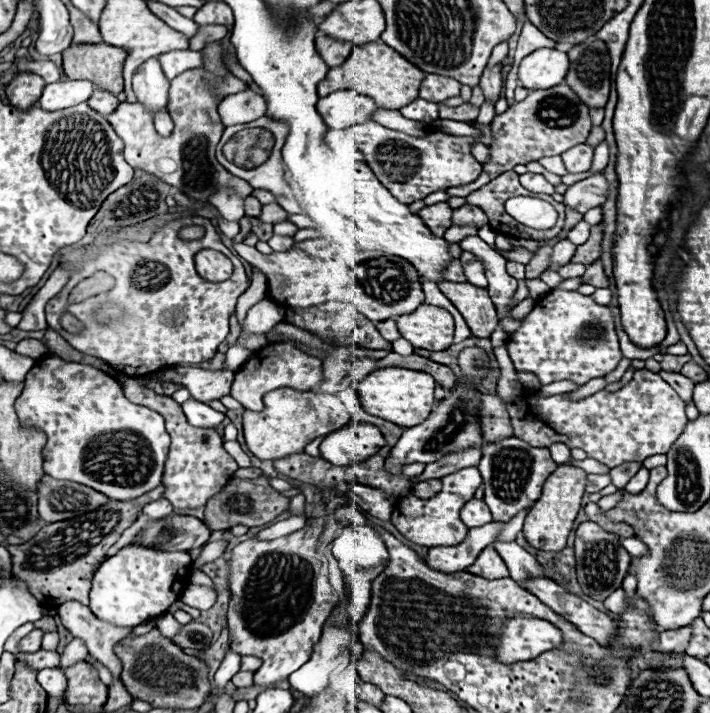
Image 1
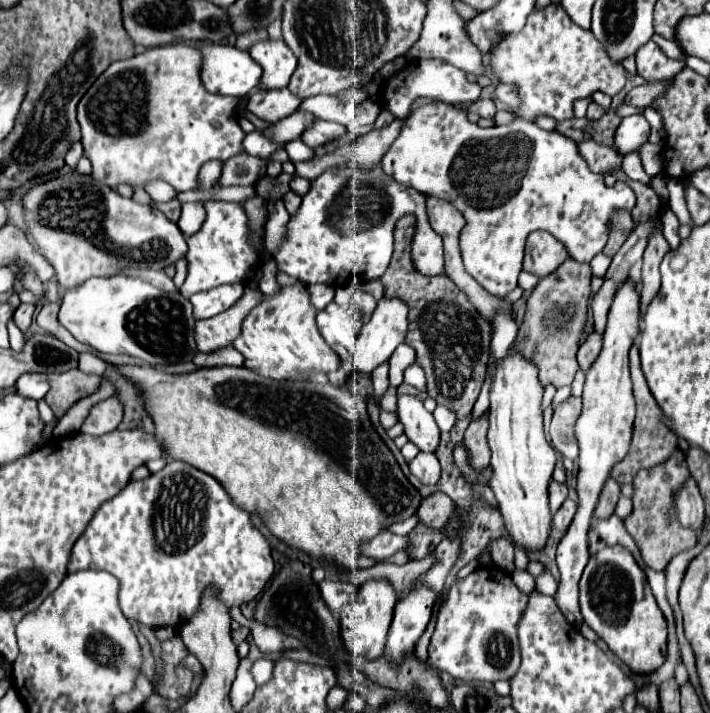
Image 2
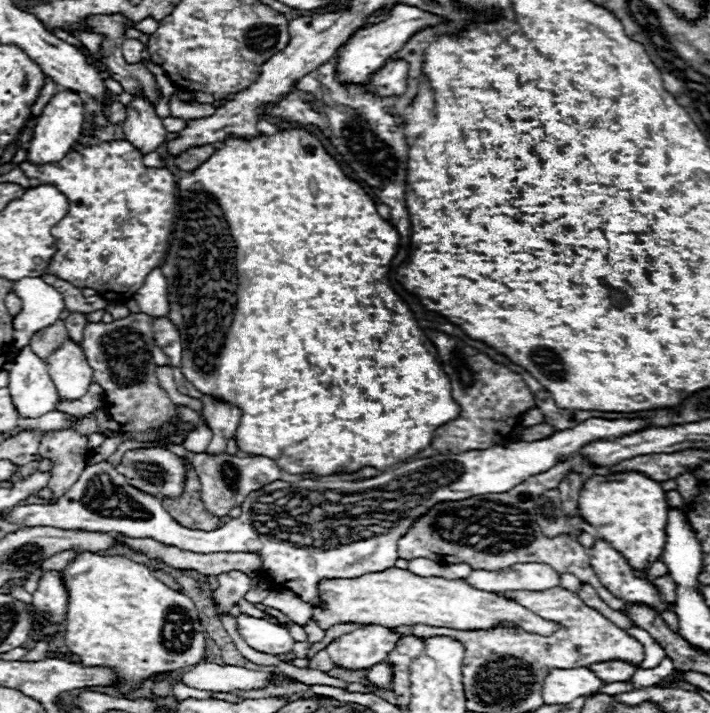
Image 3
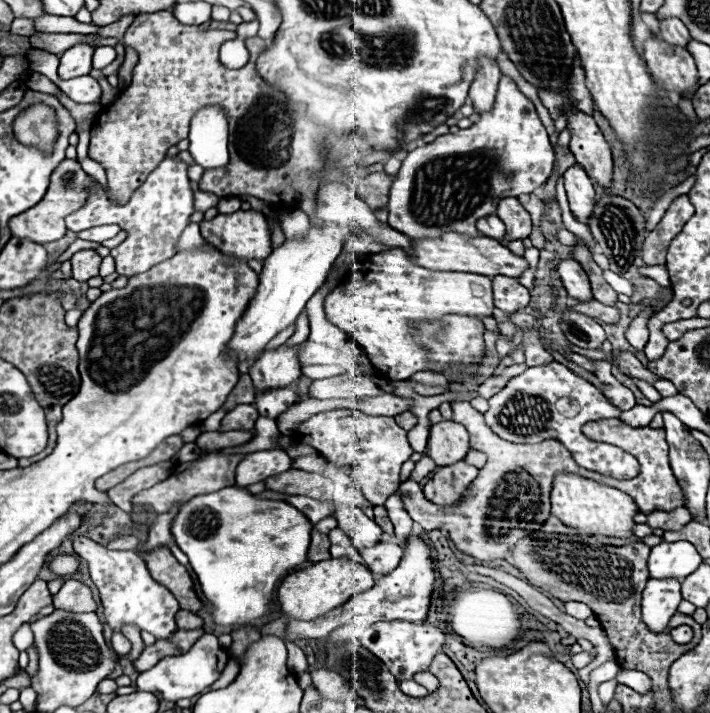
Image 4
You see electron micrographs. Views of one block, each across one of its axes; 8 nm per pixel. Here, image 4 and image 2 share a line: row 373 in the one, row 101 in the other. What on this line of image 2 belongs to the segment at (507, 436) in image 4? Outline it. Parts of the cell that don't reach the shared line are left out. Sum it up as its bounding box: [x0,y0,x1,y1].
[492,4,626,120]

